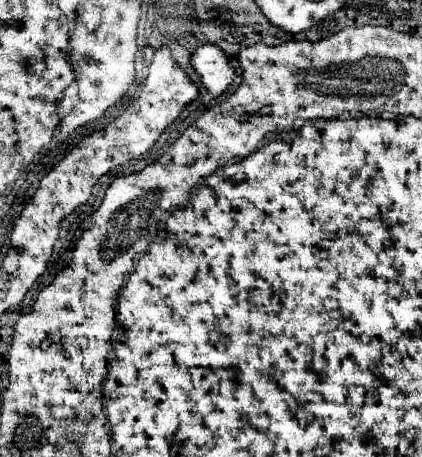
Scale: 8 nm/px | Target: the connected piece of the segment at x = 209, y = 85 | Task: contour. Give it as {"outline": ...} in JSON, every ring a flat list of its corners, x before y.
{"outline":[[216,45,198,47,192,53,190,63,192,63,194,71,198,73,202,85,206,87,206,91,212,97,222,95,234,79,234,69,230,67,228,57]]}

